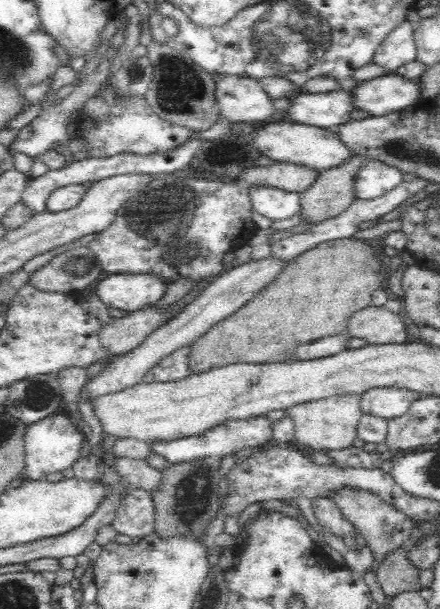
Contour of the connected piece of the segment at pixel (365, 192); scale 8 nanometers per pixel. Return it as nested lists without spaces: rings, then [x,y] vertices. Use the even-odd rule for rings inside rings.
[[[369,160],[355,176],[354,196],[357,200],[381,197],[403,181],[403,174],[379,160]]]

